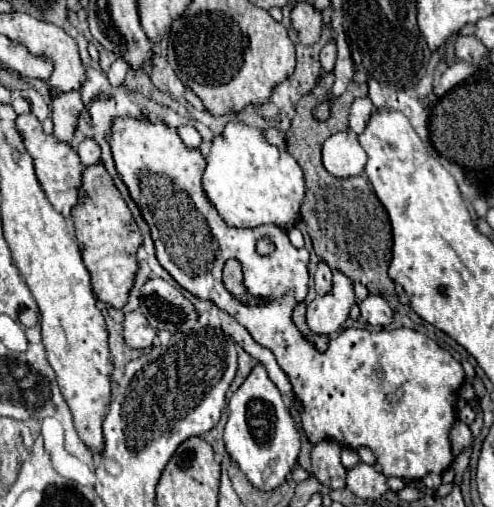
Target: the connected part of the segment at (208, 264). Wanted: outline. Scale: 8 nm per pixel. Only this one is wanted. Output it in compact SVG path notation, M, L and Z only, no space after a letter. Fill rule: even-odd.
M122 116L114 118L110 124L110 132L106 136L112 158L116 164L116 172L126 184L130 198L138 204L142 218L150 228L150 236L156 248L156 258L160 266L192 296L200 300L212 300L220 310L228 312L236 318L250 336L264 348L272 350L280 368L288 376L294 400L302 402L302 414L308 418L302 420L302 430L306 432L310 444L318 444L322 440L336 440L346 448L366 446L374 452L378 464L382 466L382 474L386 478L398 476L404 480L420 480L426 474L442 474L452 464L452 450L448 440L448 430L456 420L454 406L458 398L458 390L464 382L464 368L456 362L450 352L442 350L428 336L410 330L378 330L370 332L364 328L346 328L336 338L328 342L328 350L320 352L306 340L300 330L292 322L292 308L306 298L308 292L308 250L294 248L288 240L288 234L274 226L262 224L256 228L234 228L224 222L212 202L206 198L202 186L202 174L206 170L206 158L200 148L188 148L178 132L170 128L164 120L148 120L148 118L132 118ZM272 236L276 250L270 256L260 256L256 252L256 240ZM236 258L242 264L244 286L250 294L272 298L270 304L262 306L244 306L236 302L236 298L222 284L222 268L226 260Z

